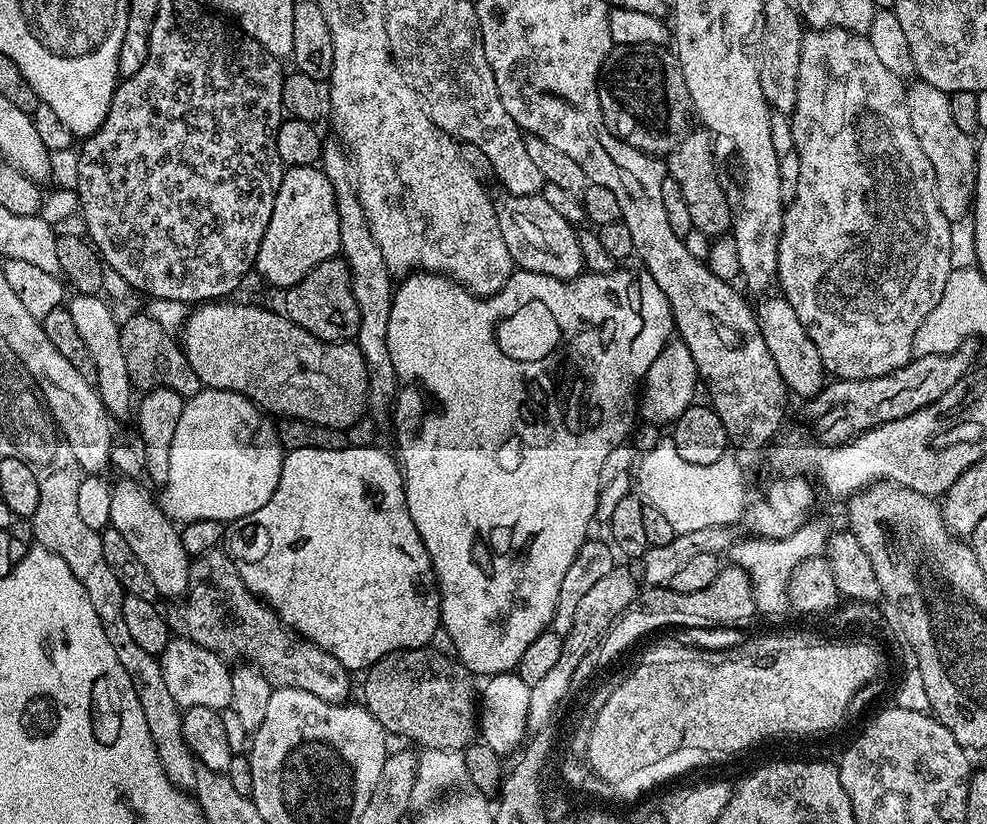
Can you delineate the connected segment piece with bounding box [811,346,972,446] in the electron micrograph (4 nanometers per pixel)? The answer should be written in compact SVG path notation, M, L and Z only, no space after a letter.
M965 346L948 355L916 356L912 363L878 378L861 380L833 379L812 401L812 420L816 423L815 439L821 445L839 445L855 439L871 428L906 418L938 401L952 386L969 375L971 347Z

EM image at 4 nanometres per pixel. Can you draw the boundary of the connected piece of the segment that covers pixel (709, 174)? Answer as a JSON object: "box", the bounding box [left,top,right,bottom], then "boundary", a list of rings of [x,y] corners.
{"box":[666,131,734,238],"boundary":[[[689,131],[688,137],[666,157],[666,172],[671,179],[682,186],[682,194],[686,197],[686,207],[690,209],[692,227],[697,233],[707,238],[720,238],[724,232],[733,227],[734,208],[728,205],[728,196],[720,185],[720,176],[716,173],[716,152],[712,149],[713,137],[707,131]]]}

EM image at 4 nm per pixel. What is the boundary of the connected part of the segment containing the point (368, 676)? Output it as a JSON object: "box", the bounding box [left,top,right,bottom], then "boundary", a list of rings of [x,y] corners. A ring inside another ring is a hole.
{"box":[362,646,478,750],"boundary":[[[432,646],[404,648],[401,652],[392,652],[389,656],[382,657],[377,664],[373,664],[363,673],[362,703],[370,710],[370,714],[374,714],[374,718],[378,718],[385,732],[393,737],[405,736],[406,739],[420,744],[421,749],[464,750],[478,736],[478,688],[477,685],[472,685],[473,673],[469,672],[459,659],[451,655],[443,656],[434,649]]]}

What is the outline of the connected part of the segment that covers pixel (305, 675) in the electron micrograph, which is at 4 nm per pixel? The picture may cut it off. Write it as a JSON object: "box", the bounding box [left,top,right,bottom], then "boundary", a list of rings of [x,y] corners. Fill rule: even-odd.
{"box":[166,547,353,704],"boundary":[[[223,547],[212,548],[192,560],[188,591],[173,604],[176,605],[172,609],[167,609],[166,619],[169,629],[179,639],[194,642],[225,661],[251,664],[276,688],[306,690],[306,694],[314,694],[314,698],[322,698],[322,702],[327,704],[343,704],[351,697],[348,696],[352,692],[353,673],[350,669],[342,666],[342,662],[338,662],[334,654],[326,654],[326,650],[283,624],[275,610],[267,607],[264,601],[255,596],[242,582],[234,562]]]}

